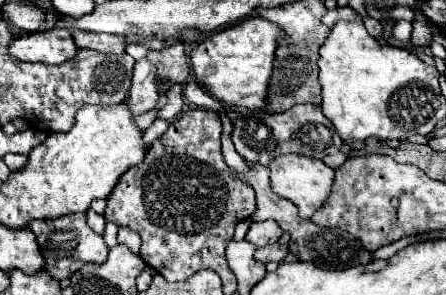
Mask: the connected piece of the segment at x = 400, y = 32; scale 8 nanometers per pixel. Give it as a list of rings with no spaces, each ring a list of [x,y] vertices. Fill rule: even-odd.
[[[400,20],[395,24],[392,30],[392,35],[397,41],[408,41],[411,38],[412,30],[413,27],[410,22],[406,20]]]

